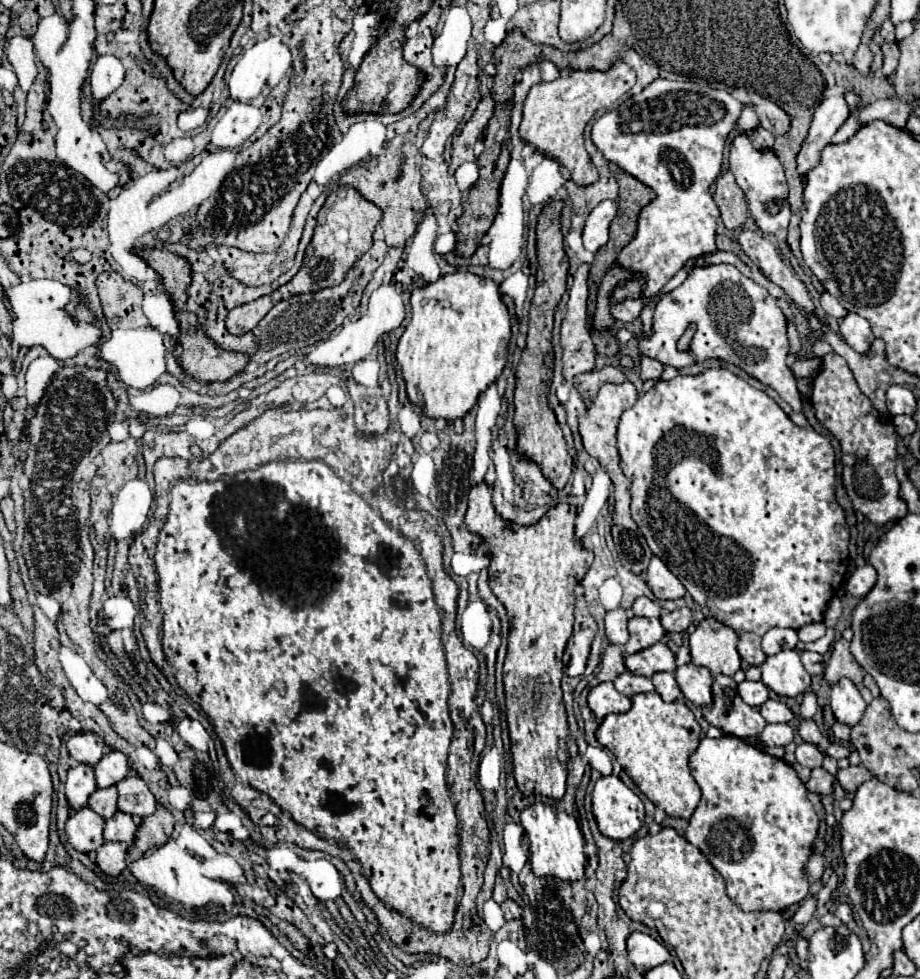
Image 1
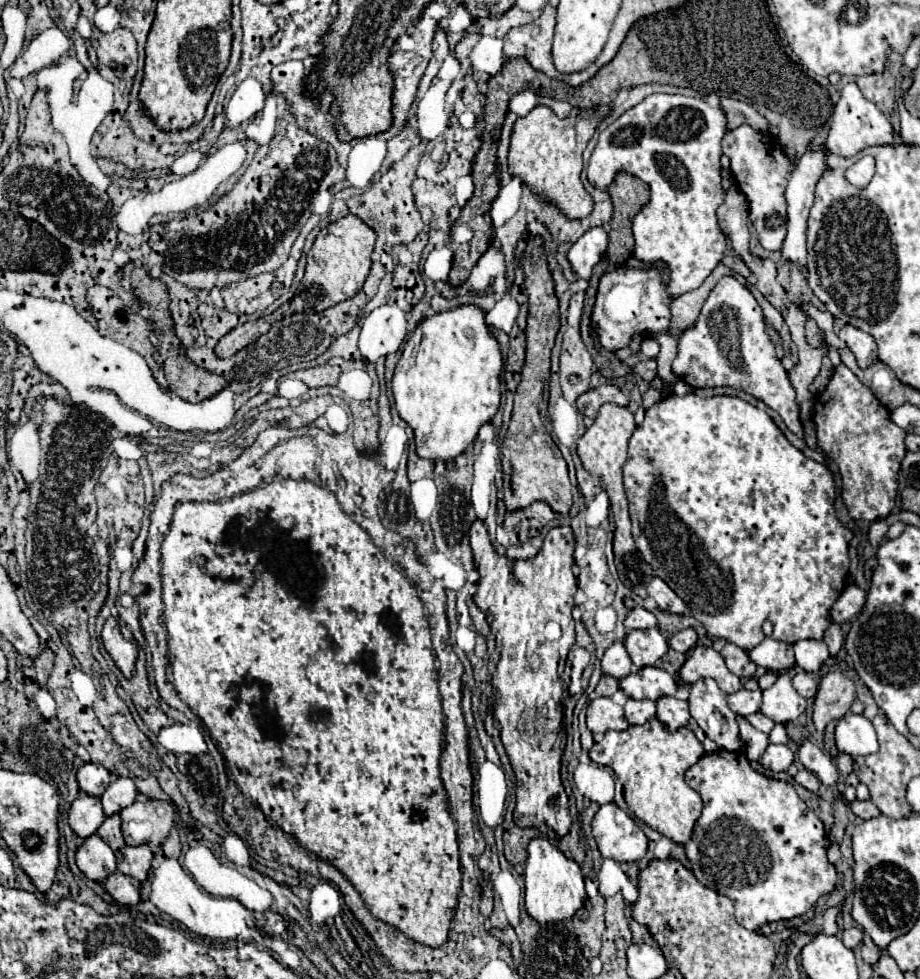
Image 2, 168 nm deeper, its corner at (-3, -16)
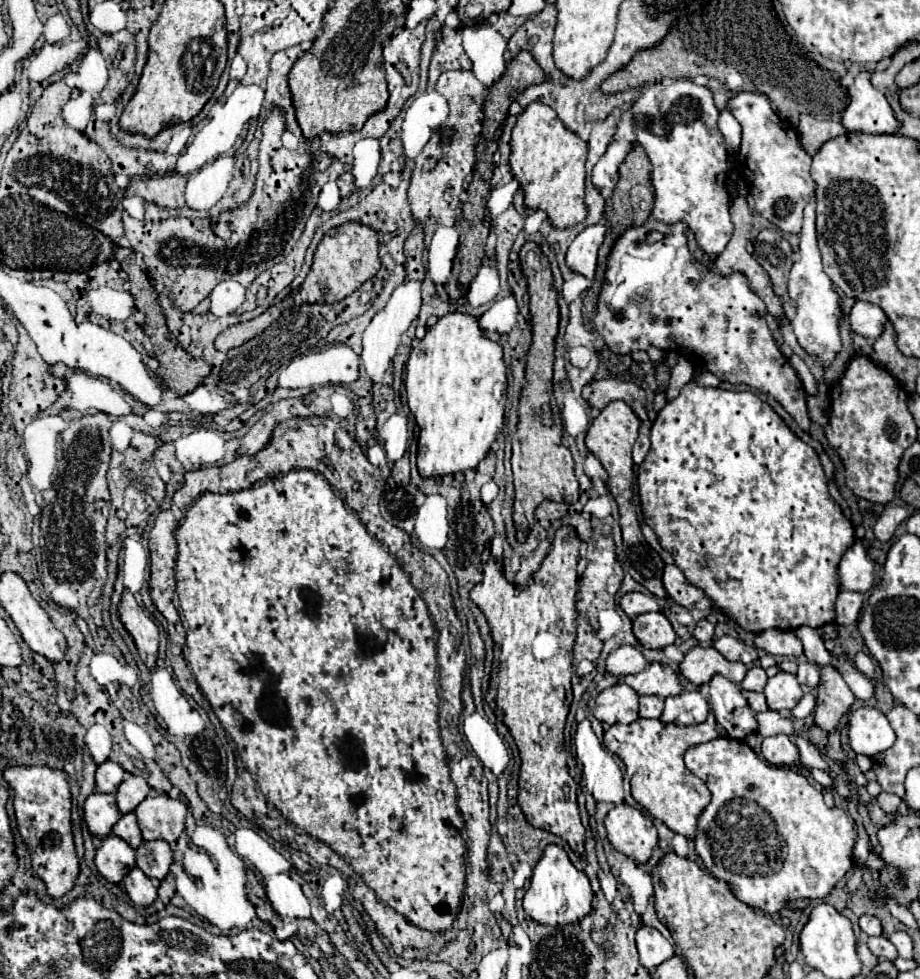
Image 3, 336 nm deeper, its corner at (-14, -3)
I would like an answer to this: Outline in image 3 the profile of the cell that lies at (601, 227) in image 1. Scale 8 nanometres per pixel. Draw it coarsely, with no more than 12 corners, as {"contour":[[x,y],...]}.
{"contour":[[606,225],[586,227],[568,247],[568,267],[594,279]]}

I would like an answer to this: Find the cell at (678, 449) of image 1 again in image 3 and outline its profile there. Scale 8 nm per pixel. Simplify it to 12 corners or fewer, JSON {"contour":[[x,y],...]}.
{"contour":[[688,383],[644,521],[754,635],[834,621],[854,525],[766,401]]}

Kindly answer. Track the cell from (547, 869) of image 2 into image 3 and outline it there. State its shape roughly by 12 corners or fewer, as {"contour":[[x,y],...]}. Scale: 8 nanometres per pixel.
{"contour":[[550,843],[524,911],[566,925],[592,911],[588,875]]}

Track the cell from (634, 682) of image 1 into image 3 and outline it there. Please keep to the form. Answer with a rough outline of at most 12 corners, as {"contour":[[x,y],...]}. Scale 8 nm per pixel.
{"contour":[[640,697],[640,717],[658,719],[664,697]]}

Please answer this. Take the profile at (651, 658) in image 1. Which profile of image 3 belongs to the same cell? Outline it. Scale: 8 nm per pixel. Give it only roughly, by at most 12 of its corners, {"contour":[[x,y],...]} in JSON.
{"contour":[[650,663],[624,683],[638,695],[680,695],[678,673]]}

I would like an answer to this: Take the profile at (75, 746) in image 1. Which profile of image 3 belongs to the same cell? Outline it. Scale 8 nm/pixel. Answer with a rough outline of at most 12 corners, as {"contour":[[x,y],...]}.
{"contour":[[114,761],[96,769],[96,789],[114,793],[122,783],[124,769]]}

